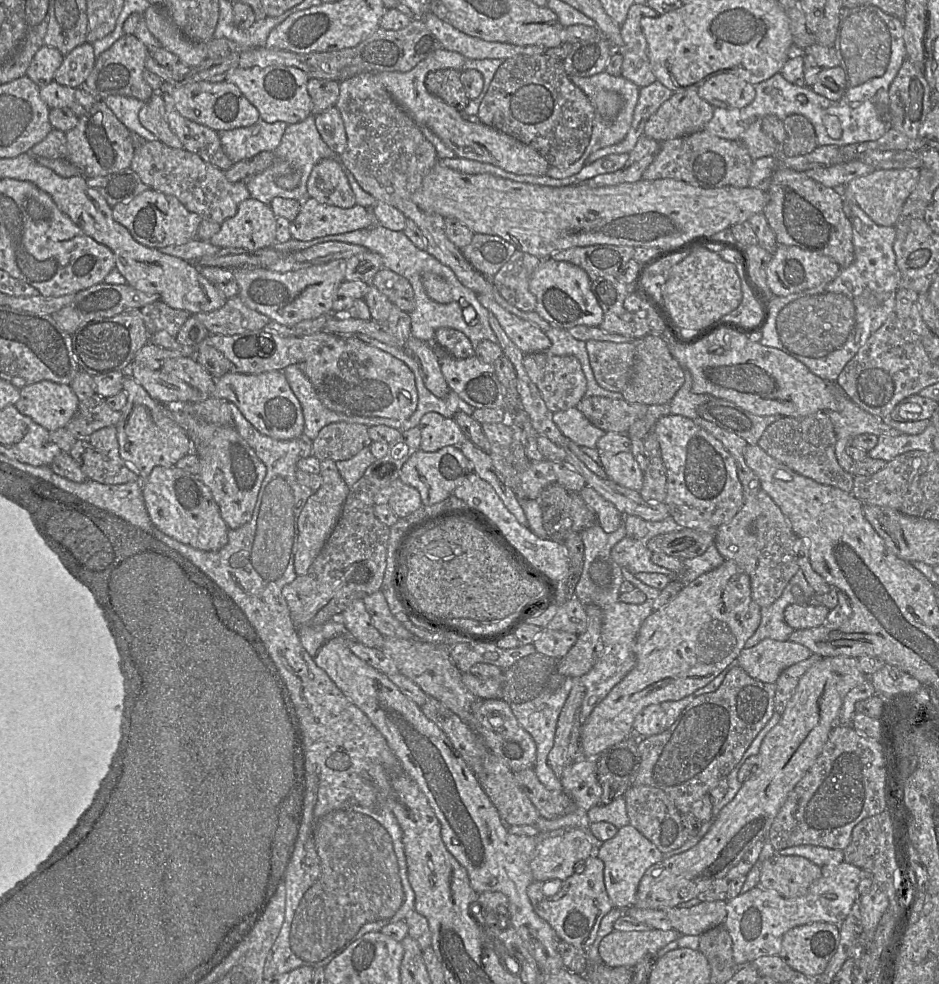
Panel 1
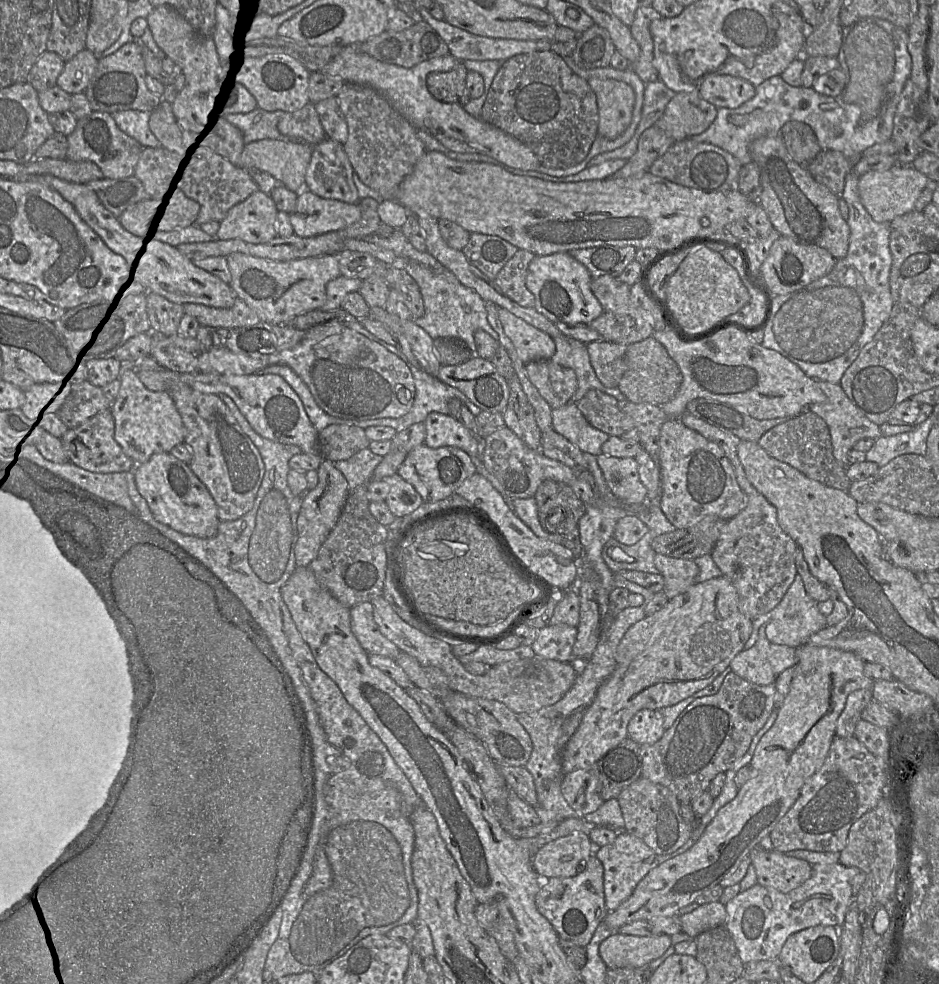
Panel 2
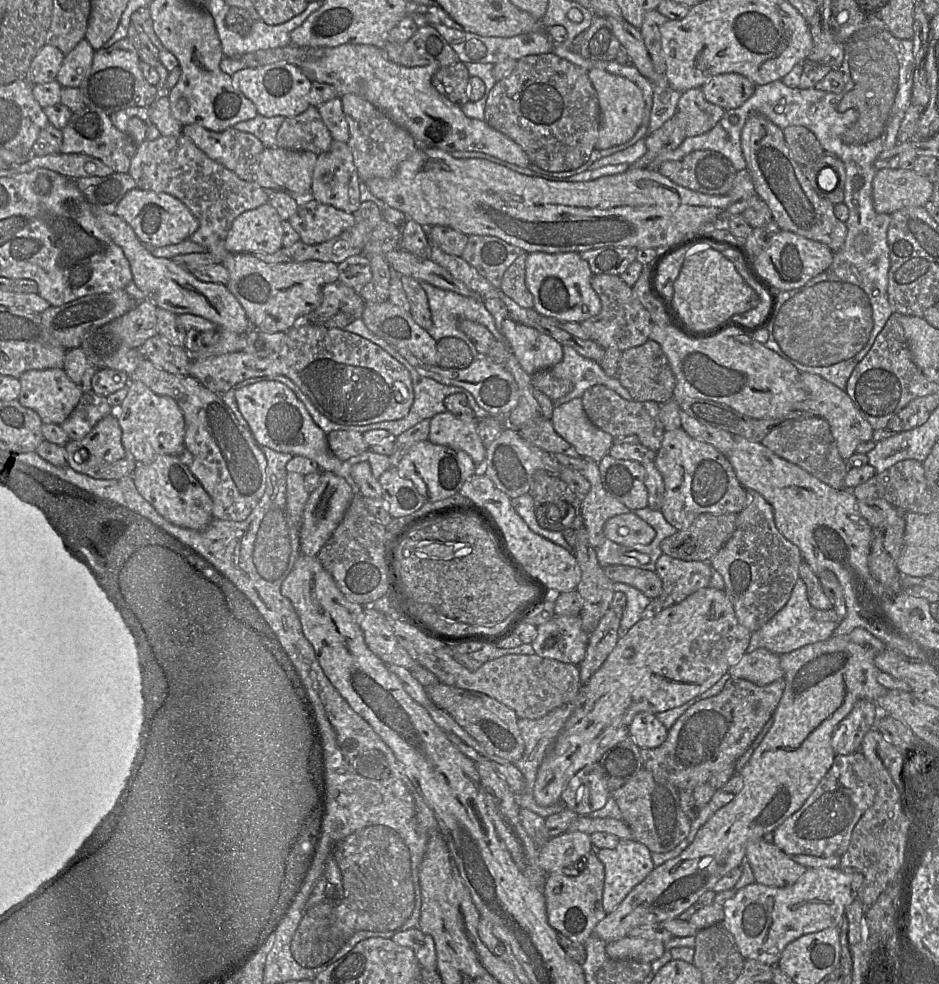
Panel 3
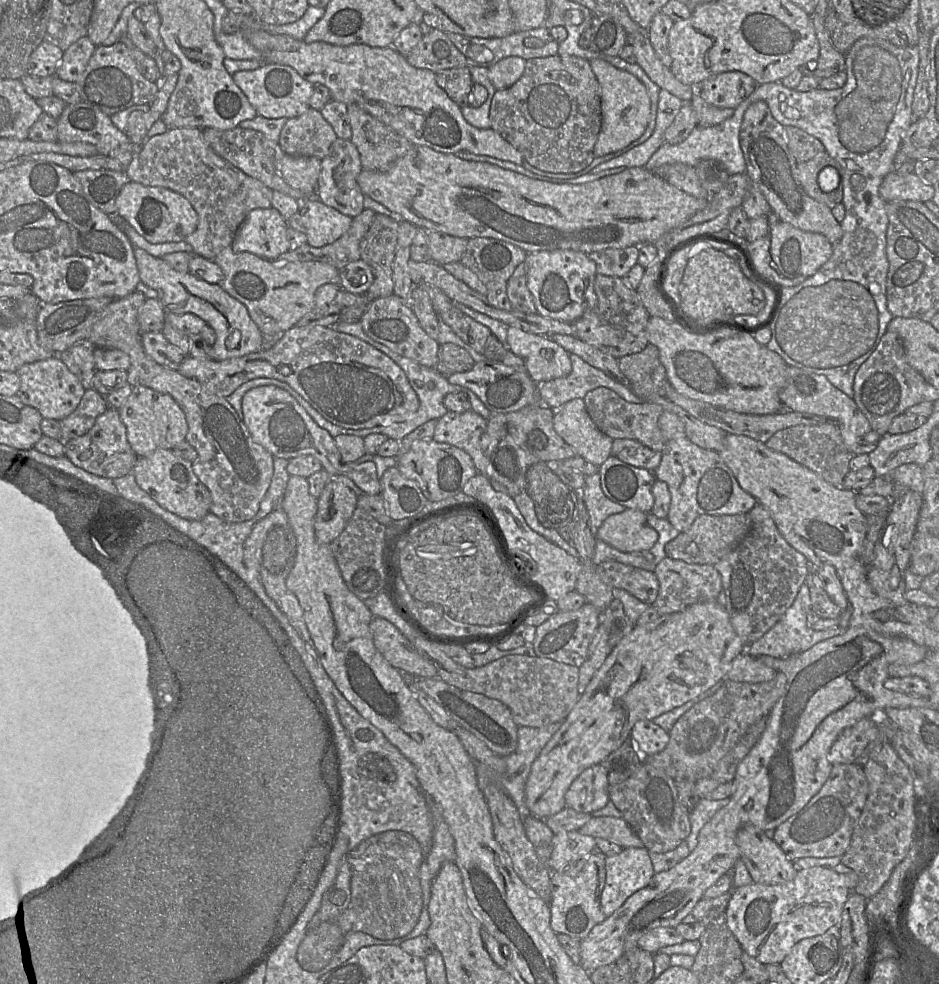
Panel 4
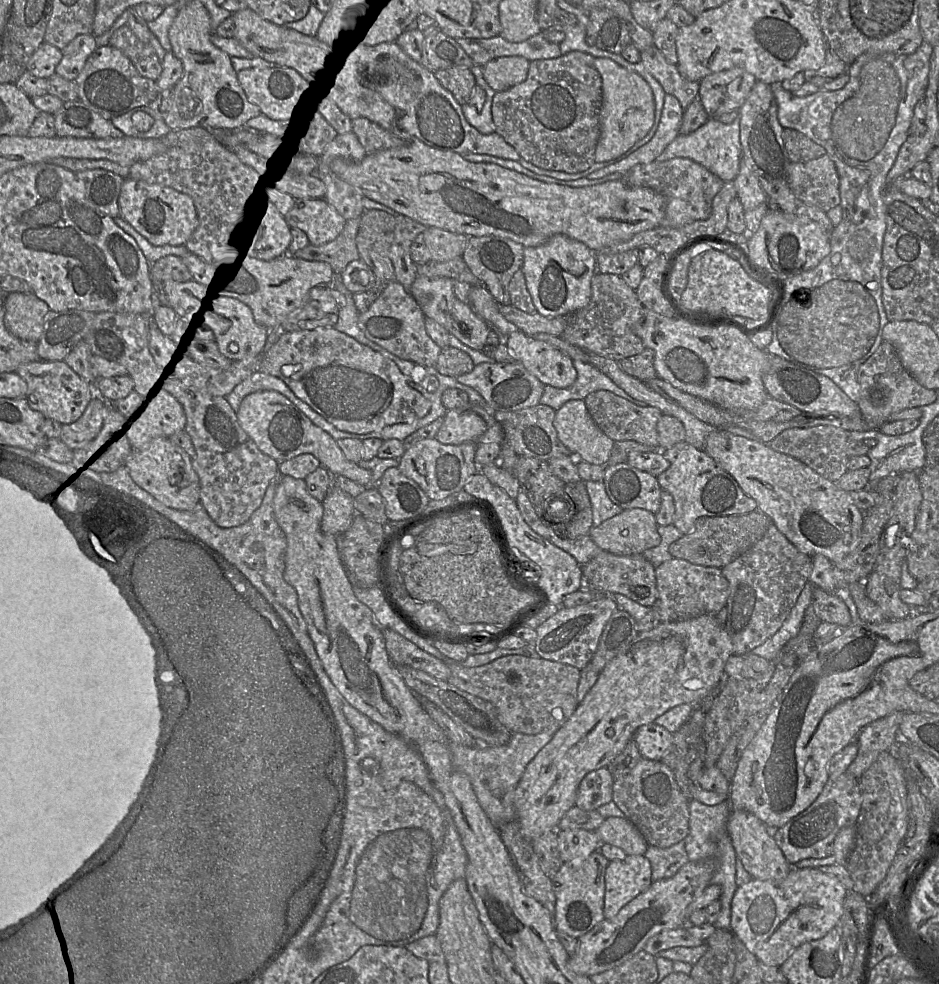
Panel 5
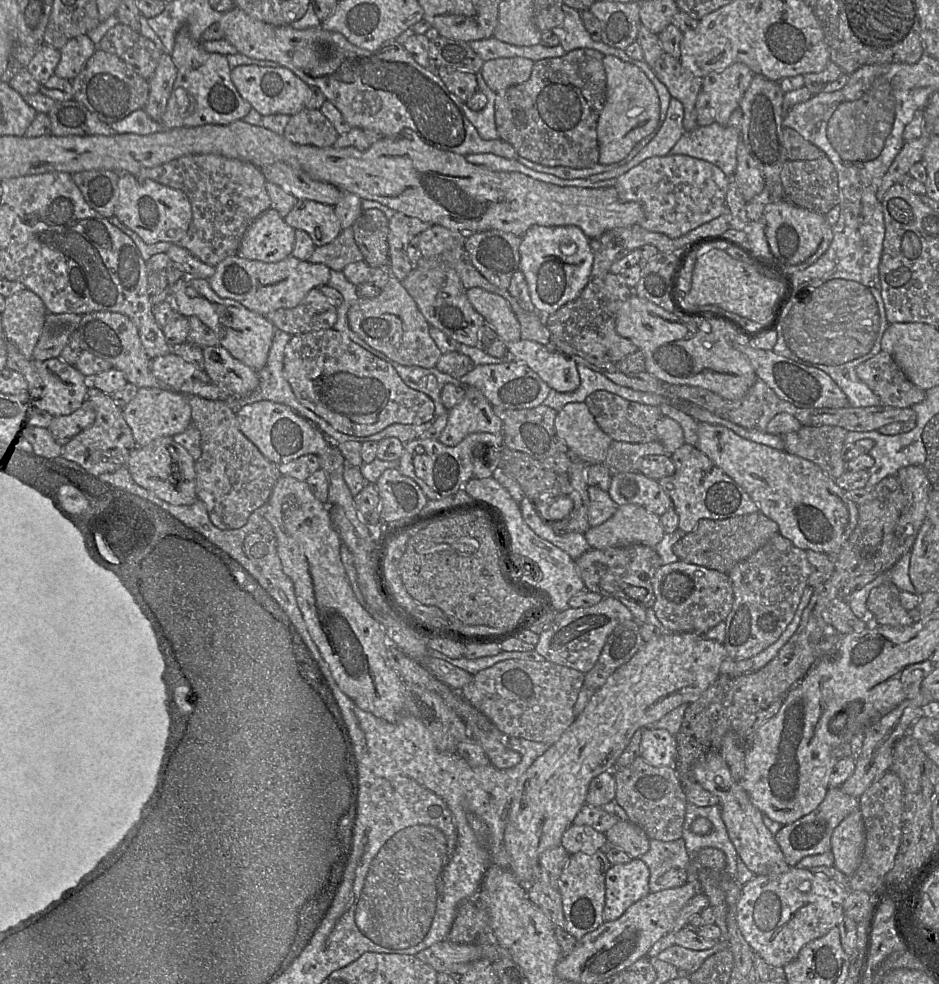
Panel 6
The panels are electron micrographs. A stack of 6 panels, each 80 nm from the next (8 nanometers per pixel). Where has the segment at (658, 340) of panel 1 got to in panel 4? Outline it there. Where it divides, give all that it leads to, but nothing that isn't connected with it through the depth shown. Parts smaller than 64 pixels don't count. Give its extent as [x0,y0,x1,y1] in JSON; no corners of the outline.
[618,343,670,401]

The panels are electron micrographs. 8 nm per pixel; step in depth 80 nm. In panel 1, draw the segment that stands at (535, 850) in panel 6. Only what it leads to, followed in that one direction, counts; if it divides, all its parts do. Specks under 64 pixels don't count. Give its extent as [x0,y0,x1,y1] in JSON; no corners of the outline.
[580,560,761,763]

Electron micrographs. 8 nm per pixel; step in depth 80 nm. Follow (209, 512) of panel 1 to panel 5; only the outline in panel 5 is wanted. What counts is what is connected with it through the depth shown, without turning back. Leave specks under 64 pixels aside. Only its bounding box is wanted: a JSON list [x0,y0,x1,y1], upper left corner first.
[126,438,200,510]

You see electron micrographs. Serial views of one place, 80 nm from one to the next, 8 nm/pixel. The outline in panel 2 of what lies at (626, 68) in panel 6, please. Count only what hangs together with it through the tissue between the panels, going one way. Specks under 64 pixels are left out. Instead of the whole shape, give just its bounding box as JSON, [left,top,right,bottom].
[587,77,635,139]

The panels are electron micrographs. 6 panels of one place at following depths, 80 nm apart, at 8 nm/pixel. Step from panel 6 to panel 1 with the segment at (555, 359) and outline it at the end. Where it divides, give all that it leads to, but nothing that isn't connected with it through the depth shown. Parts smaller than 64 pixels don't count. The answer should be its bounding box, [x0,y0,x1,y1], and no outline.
[477,294,551,354]

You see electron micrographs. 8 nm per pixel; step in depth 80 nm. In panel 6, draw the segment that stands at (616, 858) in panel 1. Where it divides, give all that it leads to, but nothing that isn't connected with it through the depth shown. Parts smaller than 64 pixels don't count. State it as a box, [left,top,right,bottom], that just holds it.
[604,859,650,921]

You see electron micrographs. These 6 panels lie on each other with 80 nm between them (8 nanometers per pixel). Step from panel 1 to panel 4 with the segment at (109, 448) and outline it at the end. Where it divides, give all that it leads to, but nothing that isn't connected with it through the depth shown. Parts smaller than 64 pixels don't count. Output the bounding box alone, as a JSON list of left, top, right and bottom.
[64,406,138,479]

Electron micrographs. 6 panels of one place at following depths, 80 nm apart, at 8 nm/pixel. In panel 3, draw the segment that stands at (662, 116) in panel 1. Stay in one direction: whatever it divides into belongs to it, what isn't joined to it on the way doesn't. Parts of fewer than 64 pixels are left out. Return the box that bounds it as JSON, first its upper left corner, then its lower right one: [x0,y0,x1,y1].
[677,88,725,137]

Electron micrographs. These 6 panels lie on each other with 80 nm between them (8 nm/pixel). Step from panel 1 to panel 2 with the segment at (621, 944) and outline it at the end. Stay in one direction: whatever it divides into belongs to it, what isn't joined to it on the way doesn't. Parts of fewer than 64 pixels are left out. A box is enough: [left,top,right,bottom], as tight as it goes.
[599,931,671,968]

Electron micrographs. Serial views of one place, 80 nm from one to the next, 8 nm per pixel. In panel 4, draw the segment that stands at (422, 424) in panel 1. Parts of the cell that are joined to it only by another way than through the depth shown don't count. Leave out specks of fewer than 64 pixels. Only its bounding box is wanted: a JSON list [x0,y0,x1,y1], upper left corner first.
[432,410,489,476]

